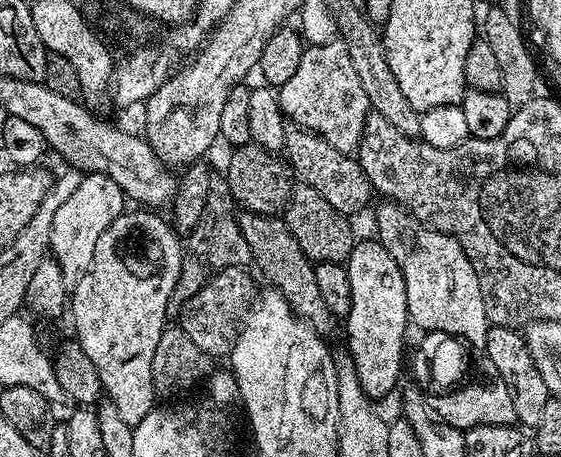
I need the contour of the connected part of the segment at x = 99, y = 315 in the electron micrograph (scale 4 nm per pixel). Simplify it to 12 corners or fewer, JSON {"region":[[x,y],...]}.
{"region":[[121,213],[73,286],[76,341],[135,426],[184,241]]}

